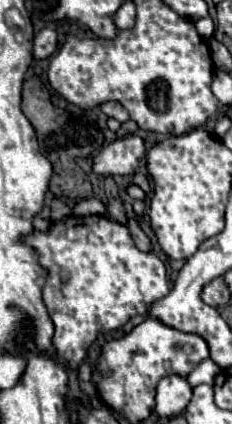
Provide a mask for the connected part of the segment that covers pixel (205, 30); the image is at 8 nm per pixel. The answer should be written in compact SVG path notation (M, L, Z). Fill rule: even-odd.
M210 16L195 22L198 33L206 40L210 39L215 33L215 26Z

